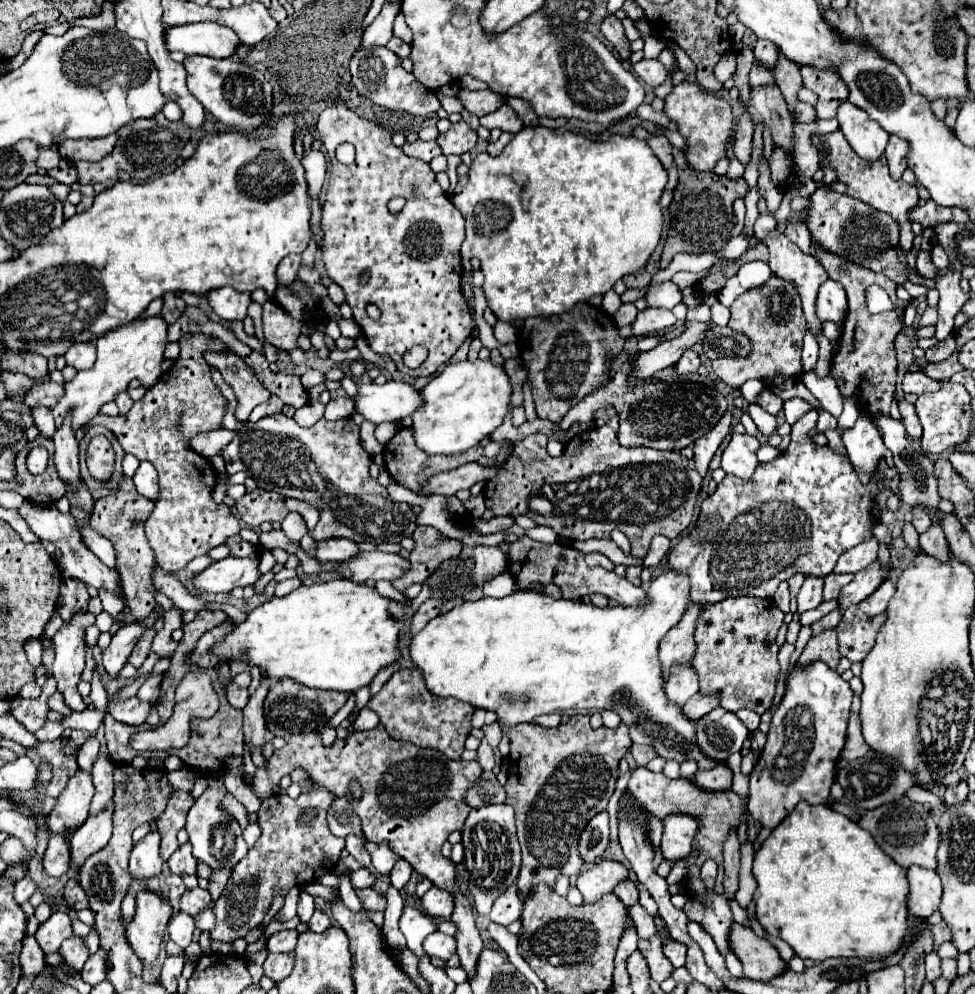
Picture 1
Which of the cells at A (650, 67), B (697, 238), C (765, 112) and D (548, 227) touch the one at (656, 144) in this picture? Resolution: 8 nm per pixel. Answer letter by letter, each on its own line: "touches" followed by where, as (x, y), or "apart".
A: apart
B: touches (676, 168)
C: apart
D: touches (660, 163)

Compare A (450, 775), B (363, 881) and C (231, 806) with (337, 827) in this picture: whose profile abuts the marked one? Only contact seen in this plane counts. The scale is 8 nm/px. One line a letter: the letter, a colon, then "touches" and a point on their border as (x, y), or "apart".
A: touches (359, 817)
B: apart
C: apart

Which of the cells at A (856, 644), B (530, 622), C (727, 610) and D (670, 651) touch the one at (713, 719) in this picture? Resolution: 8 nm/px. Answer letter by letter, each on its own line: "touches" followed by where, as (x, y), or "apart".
A: apart
B: touches (701, 748)
C: touches (727, 709)
D: apart

